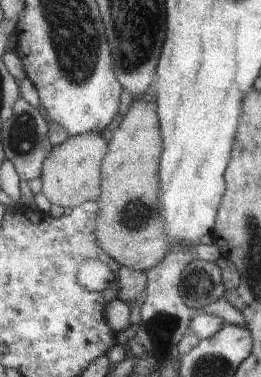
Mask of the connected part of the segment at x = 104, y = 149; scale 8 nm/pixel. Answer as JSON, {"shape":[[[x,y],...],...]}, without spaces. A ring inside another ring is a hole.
{"shape":[[[92,132],[77,137],[69,137],[54,151],[44,164],[43,193],[49,201],[62,208],[75,209],[88,203],[98,201],[104,191],[104,160],[109,152],[110,134]]]}

